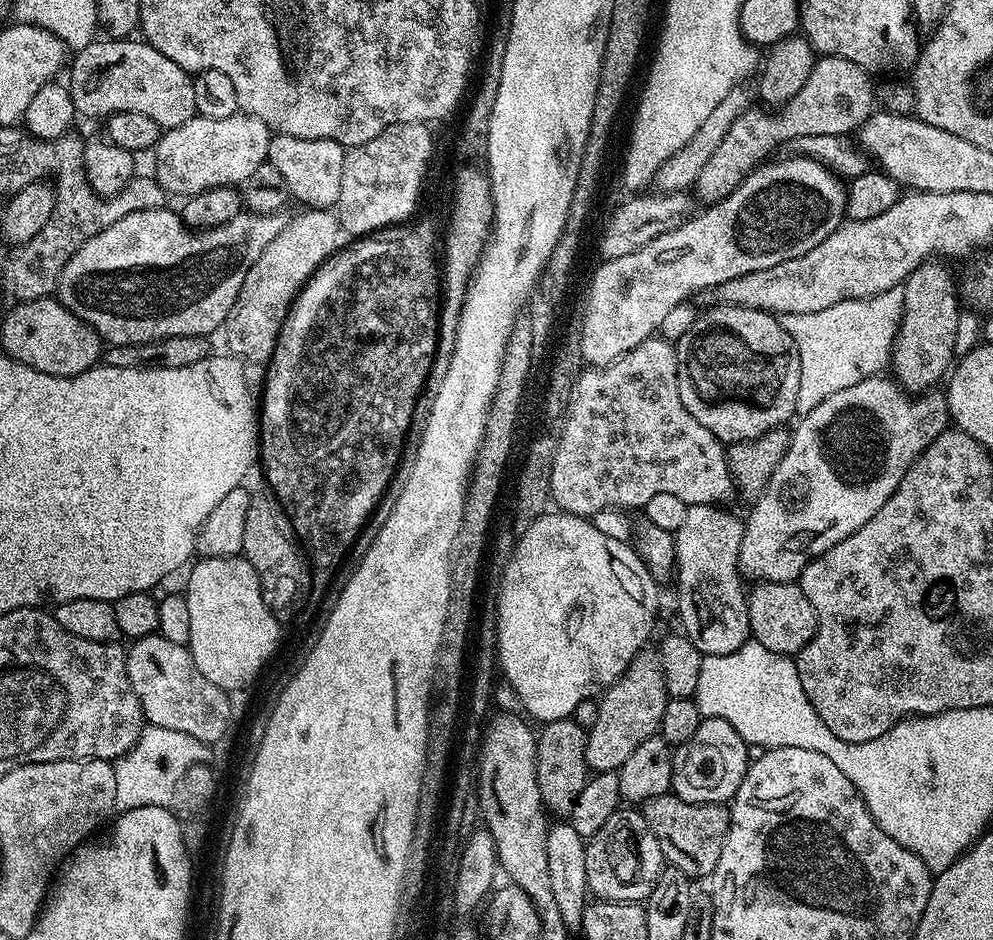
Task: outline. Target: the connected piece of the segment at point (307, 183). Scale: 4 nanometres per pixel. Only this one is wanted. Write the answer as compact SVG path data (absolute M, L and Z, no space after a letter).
M273 135L268 151L268 160L278 168L289 187L293 201L302 200L309 209L335 209L340 202L342 170L344 169L344 145L322 138L294 138Z

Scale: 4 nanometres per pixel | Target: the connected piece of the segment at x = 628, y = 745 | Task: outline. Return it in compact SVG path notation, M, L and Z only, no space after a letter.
M641 650L607 692L599 697L596 717L587 729L584 741L584 757L593 773L615 773L641 742L659 733L662 710L666 710L670 697L662 678L660 657L655 651L648 651Z

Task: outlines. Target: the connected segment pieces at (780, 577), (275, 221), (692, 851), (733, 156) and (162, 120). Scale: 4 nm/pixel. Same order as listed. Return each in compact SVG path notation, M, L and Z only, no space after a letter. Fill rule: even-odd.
M884 374L870 376L862 382L855 383L854 386L847 387L846 390L832 394L830 398L826 398L824 402L815 406L814 410L801 415L799 420L800 425L797 426L796 433L794 431L791 433L788 449L782 462L778 462L766 490L760 495L759 502L751 505L752 513L746 516L739 569L745 577L753 576L751 579L756 582L769 580L787 584L799 581L800 571L806 567L809 560L814 559L815 556L821 556L826 550L830 550L830 546L834 546L838 542L842 542L842 538L854 534L854 530L866 526L866 522L870 522L870 518L874 518L874 514L878 514L878 510L882 510L882 506L886 506L886 502L894 494L894 490L898 490L906 470L923 454L926 446L930 446L930 442L934 442L934 438L938 438L938 434L942 434L950 427L948 397L943 391L929 390L919 394L909 394L896 383L895 379Z
M171 207L155 208L154 210L142 210L141 212L131 212L106 230L98 234L80 247L78 254L66 264L63 274L60 275L60 286L58 289L58 299L65 304L72 312L78 314L83 320L91 325L93 329L100 333L101 337L109 345L118 344L149 344L162 338L174 338L175 336L207 336L213 335L212 331L216 327L223 325L227 321L229 314L236 306L236 299L240 296L242 286L246 282L246 274L254 262L282 234L286 220L283 215L264 215L262 213L245 210L237 214L230 222L226 222L217 228L202 228L193 230L184 222L184 217L179 211L171 212Z
M669 794L644 801L642 815L654 838L658 838L661 857L671 867L682 870L689 878L712 875L728 833L728 808L725 805L691 804L675 794Z
M820 56L817 59L814 70L810 78L806 78L806 86L790 98L790 102L779 110L765 110L760 106L749 107L726 130L726 138L722 138L722 143L718 150L710 157L710 162L702 166L702 174L698 174L694 185L694 196L697 201L704 200L705 205L719 204L721 200L727 200L731 192L747 178L752 171L765 161L770 152L774 151L779 144L787 145L796 136L802 135L844 135L855 133L865 124L874 111L872 105L872 80L873 77L862 66L850 62L841 56Z
M140 38L93 39L77 51L72 64L70 87L74 106L81 117L107 118L115 112L137 112L154 118L161 129L177 128L198 115L198 84L193 73L170 62L154 45Z

